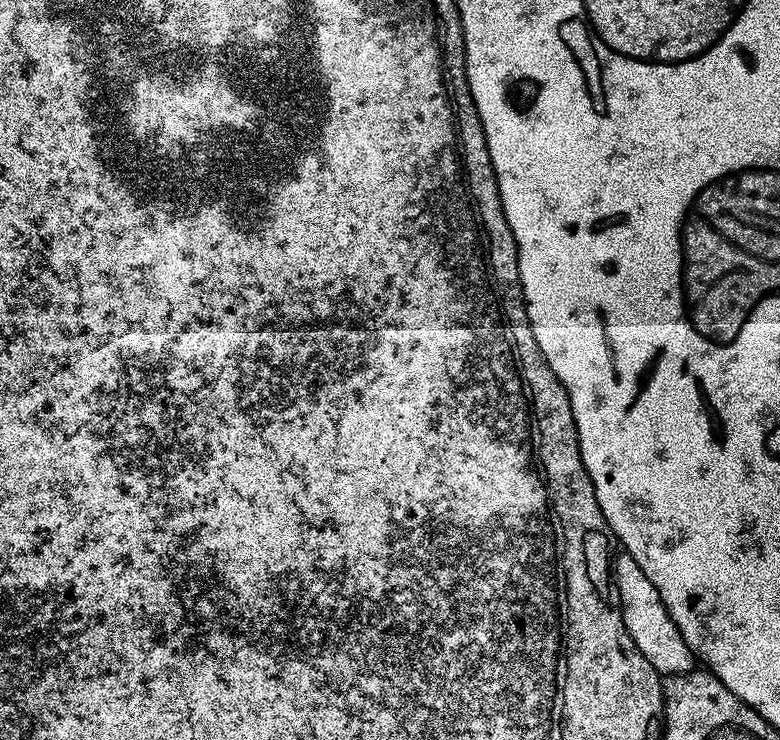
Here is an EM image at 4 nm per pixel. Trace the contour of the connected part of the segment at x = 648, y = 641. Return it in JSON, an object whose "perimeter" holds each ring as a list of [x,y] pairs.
{"perimeter":[[[620,554],[617,560],[615,557],[614,588],[615,584],[616,592],[620,595],[620,617],[630,638],[634,638],[634,646],[642,650],[642,658],[646,658],[646,662],[650,662],[650,666],[654,666],[654,670],[664,678],[693,671],[698,664],[697,658],[690,646],[686,646],[686,638],[682,638],[678,626],[674,626],[674,618],[670,618],[666,610],[662,594],[654,590],[654,582],[646,578],[642,566],[638,566],[638,562],[627,554]]]}

